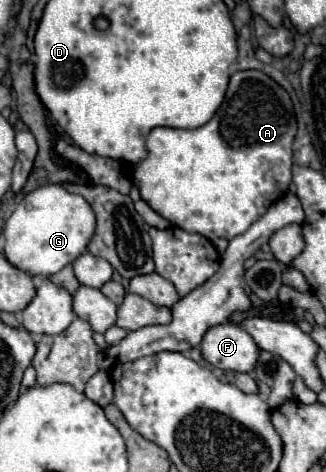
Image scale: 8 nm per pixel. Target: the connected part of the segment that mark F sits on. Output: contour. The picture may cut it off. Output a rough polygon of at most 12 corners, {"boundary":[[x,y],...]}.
{"boundary":[[232,322],[210,328],[200,350],[212,366],[252,372],[260,348]]}

